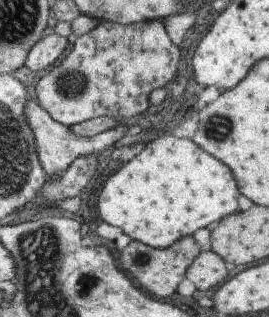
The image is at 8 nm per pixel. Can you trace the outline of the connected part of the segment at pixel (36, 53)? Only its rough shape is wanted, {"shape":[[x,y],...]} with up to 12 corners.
{"shape":[[44,35],[29,49],[24,66],[41,71],[59,59],[67,37]]}

